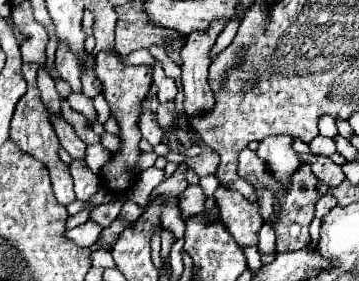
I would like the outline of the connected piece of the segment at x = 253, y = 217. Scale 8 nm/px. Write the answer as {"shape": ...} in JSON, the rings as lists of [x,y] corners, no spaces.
{"shape":[[[223,186],[215,192],[215,202],[221,212],[221,220],[227,226],[229,234],[239,246],[257,244],[257,232],[263,226],[259,214],[259,204],[245,200],[239,192],[225,190]]]}

